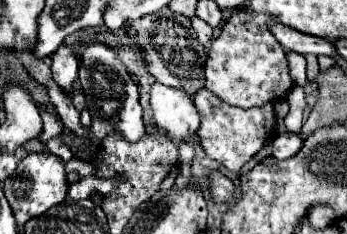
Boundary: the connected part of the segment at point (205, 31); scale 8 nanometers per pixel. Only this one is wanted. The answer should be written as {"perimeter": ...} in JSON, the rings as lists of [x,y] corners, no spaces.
{"perimeter":[[[192,18],[192,28],[196,30],[198,40],[200,40],[202,44],[208,44],[208,42],[212,40],[212,26],[208,26],[204,20],[200,20],[200,18]]]}

